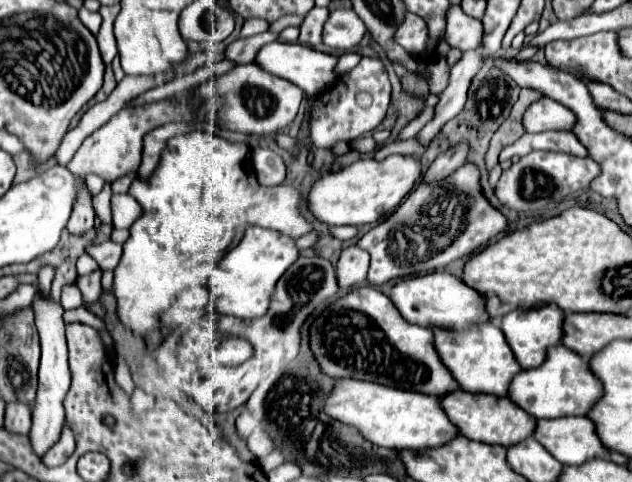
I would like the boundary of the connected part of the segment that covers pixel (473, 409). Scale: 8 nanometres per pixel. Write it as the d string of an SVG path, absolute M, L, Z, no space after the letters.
M458 390L454 394L448 394L442 400L442 406L448 412L450 422L456 424L466 438L476 442L486 442L486 444L498 444L504 448L510 448L512 444L520 444L520 440L526 440L528 436L532 436L532 428L536 426L536 418L528 416L528 412L524 412L510 398Z

